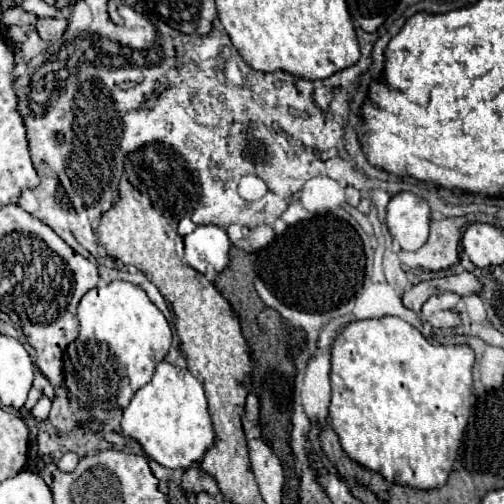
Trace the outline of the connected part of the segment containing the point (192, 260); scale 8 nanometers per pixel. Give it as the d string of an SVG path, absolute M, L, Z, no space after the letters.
M197 226L195 232L185 236L185 262L201 274L205 274L209 268L215 272L221 272L227 266L229 248L231 248L231 242L229 242L229 236L223 228L219 228L219 226Z

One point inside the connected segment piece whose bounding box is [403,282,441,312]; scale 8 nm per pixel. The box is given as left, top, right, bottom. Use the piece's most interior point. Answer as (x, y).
(415, 298)

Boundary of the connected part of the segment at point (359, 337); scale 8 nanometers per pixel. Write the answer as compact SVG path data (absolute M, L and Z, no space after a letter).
M383 316L383 318L373 318L373 320L355 320L355 322L347 324L333 342L333 352L331 352L333 396L331 396L331 406L329 406L328 424L333 426L333 430L337 432L345 452L353 460L363 464L365 468L379 472L387 480L403 484L403 486L413 486L413 488L423 488L423 490L439 488L447 482L447 476L453 468L455 458L457 458L457 448L459 448L459 442L463 438L463 430L465 430L467 420L469 420L469 396L473 390L473 378L471 378L473 360L475 360L475 354L467 344L441 344L441 346L429 344L429 340L415 326L411 326L409 322L405 322L397 316Z

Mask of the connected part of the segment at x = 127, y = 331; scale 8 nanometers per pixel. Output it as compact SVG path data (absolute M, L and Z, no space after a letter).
M109 282L89 290L79 306L79 338L65 350L65 386L85 406L127 408L133 394L145 386L155 366L171 348L171 328L149 296L131 282Z

